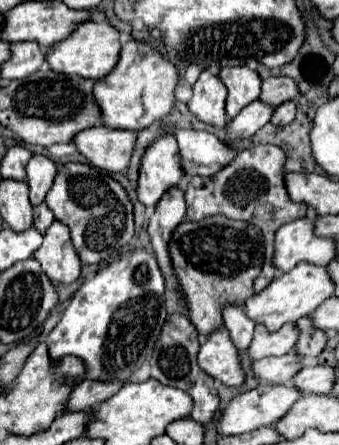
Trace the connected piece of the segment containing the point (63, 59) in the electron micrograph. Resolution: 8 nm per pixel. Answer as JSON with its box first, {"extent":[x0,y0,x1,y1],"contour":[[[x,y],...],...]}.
{"extent":[45,22,121,80],"contour":[[[87,22],[79,26],[67,40],[61,40],[59,44],[53,44],[45,52],[45,60],[51,70],[67,74],[67,76],[81,76],[81,78],[91,78],[91,80],[101,80],[107,76],[115,64],[119,62],[119,52],[121,52],[121,42],[119,42],[119,32],[107,24],[107,22]]]}

